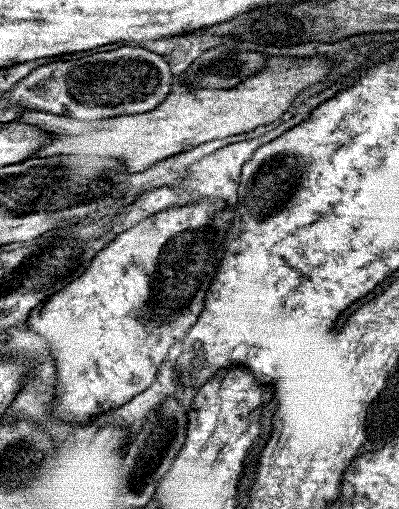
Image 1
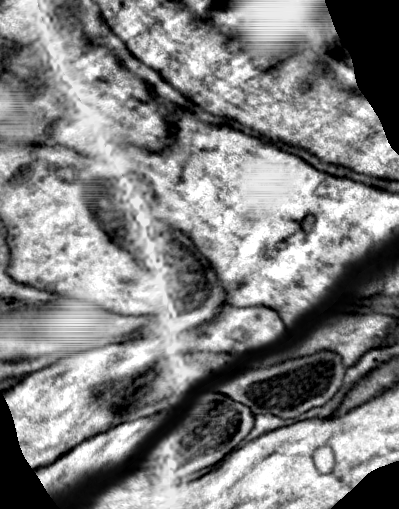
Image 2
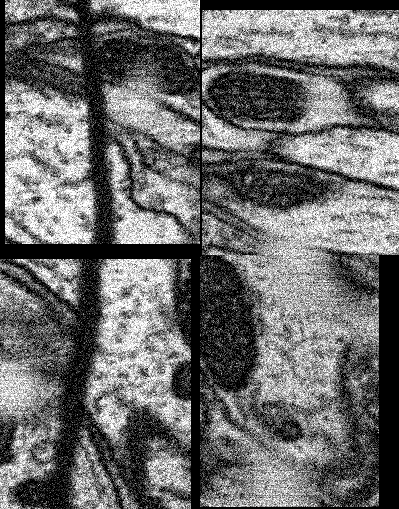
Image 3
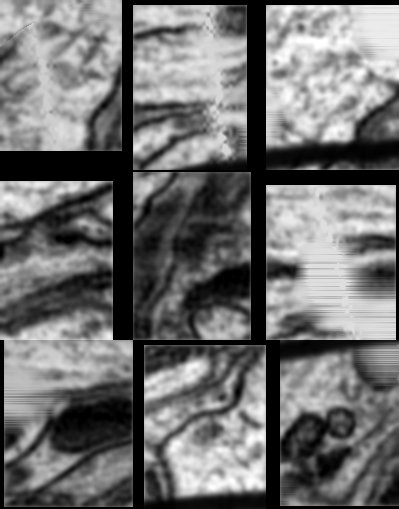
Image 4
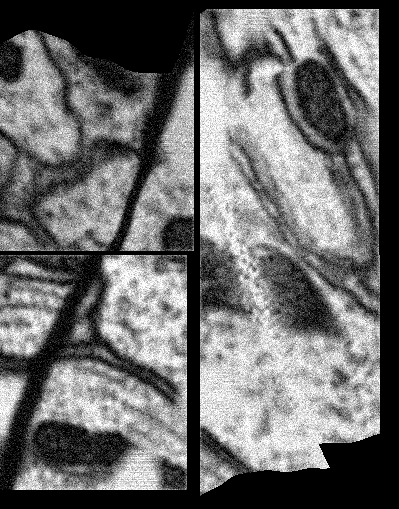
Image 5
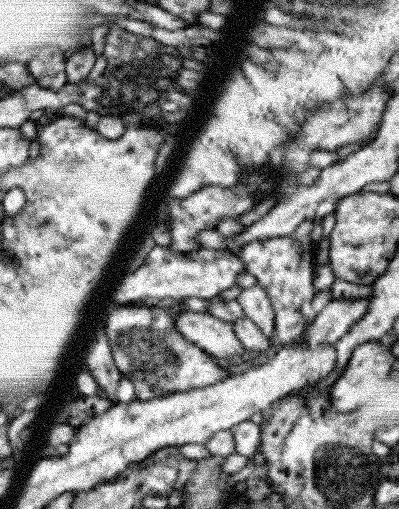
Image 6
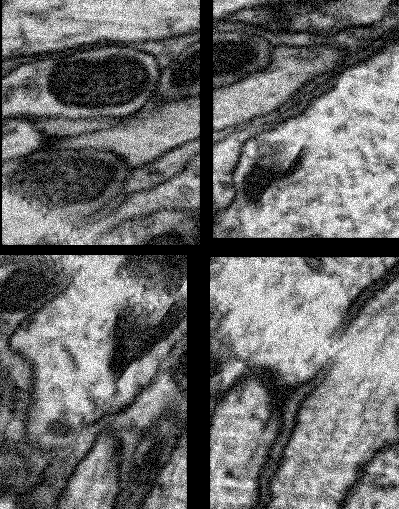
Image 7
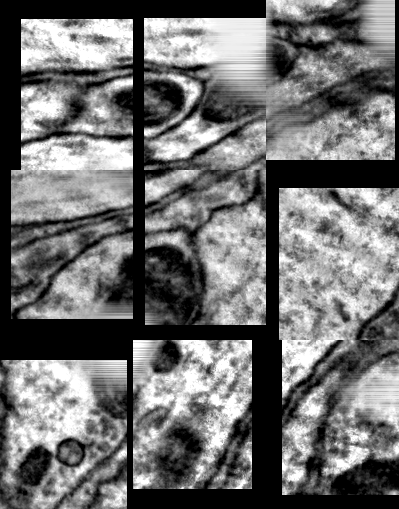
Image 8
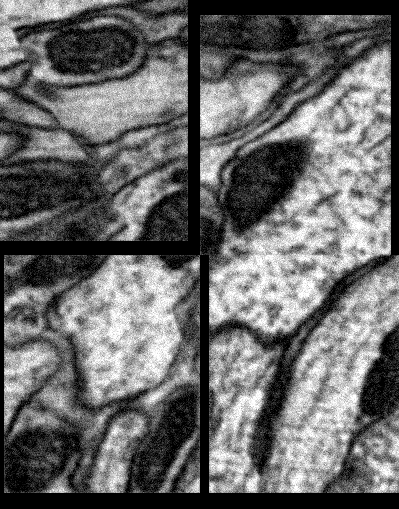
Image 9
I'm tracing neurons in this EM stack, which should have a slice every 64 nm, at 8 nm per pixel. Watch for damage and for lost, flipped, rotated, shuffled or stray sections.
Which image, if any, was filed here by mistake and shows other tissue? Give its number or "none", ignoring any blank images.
6

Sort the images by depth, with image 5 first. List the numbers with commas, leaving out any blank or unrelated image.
5, 9, 1, 7, 2, 3, 8, 4

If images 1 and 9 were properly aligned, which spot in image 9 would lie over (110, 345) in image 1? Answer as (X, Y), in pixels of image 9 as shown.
(121, 344)

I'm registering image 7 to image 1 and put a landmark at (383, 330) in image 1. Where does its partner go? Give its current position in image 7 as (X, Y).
(394, 317)

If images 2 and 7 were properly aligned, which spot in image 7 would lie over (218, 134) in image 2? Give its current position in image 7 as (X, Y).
(301, 380)

